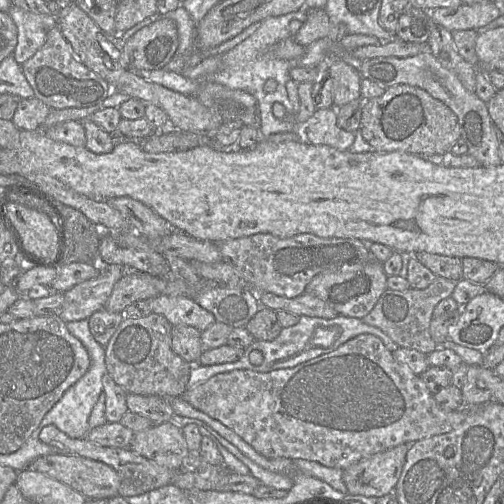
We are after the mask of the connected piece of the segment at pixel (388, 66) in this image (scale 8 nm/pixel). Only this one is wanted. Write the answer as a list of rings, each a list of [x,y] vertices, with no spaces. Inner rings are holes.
[[[429,50],[406,58],[389,56],[365,59],[359,62],[358,70],[362,78],[367,78],[385,89],[397,84],[407,84],[421,88],[433,98],[442,101],[458,118],[461,138],[468,147],[467,154],[473,156],[484,167],[502,164],[494,123],[487,104],[476,93],[468,91],[459,78],[443,67]]]

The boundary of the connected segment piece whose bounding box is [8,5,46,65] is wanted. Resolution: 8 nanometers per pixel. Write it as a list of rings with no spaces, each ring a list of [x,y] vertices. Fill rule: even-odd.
[[[12,5],[8,12],[17,27],[18,38],[13,56],[22,65],[45,43],[46,30],[37,14]]]

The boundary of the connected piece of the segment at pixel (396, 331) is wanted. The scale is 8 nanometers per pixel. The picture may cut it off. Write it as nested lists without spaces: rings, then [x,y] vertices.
[[[437,276],[425,289],[391,290],[387,288],[373,309],[362,320],[381,329],[402,348],[415,349],[429,355],[438,348],[429,331],[436,305],[452,295],[457,281]]]

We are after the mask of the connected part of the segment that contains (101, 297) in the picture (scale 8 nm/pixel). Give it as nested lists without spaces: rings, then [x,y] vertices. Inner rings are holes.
[[[106,263],[100,264],[100,274],[90,280],[81,282],[69,290],[63,292],[64,302],[60,318],[65,322],[79,321],[88,319],[94,312],[103,309],[114,285],[122,278],[126,272],[126,268],[122,265]]]

